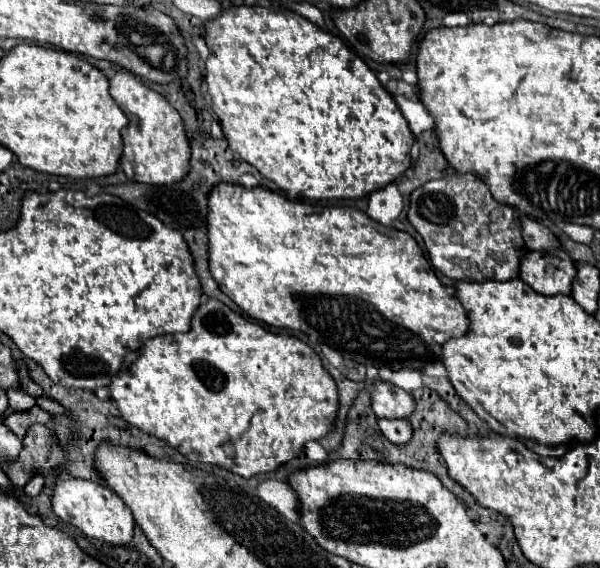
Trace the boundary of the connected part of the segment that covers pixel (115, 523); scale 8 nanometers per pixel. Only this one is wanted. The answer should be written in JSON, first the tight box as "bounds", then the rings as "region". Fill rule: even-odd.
{"bounds":[52,477,134,545],"region":[[[64,477],[56,479],[56,491],[52,497],[52,509],[54,513],[66,521],[84,531],[88,537],[100,539],[110,545],[128,545],[134,537],[134,515],[126,507],[118,495],[114,495],[112,489],[102,487],[96,481],[86,481],[86,479],[76,479],[76,477]]]}

